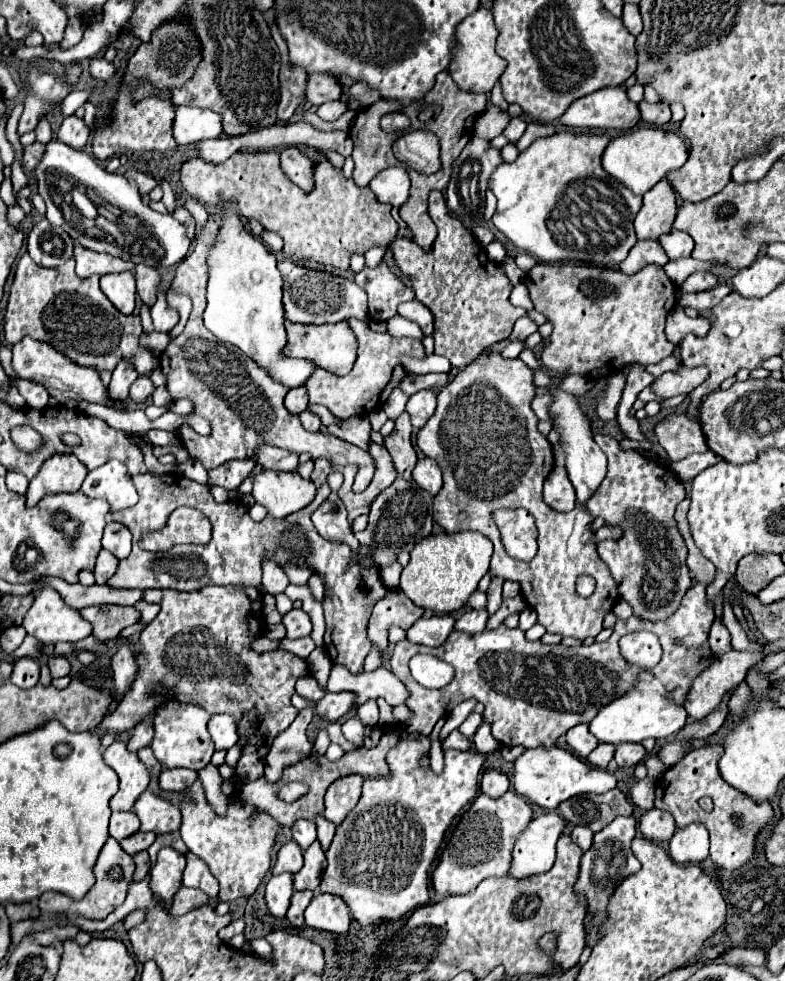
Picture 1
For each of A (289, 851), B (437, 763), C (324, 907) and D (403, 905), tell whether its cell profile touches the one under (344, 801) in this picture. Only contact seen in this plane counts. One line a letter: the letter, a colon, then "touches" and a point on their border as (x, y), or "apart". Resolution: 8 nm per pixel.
A: apart
B: apart
C: apart
D: touches (355, 805)

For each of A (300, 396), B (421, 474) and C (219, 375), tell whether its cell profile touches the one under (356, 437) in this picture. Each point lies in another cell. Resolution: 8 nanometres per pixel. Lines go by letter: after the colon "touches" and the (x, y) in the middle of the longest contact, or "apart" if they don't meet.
A: apart
B: apart
C: touches (347, 441)

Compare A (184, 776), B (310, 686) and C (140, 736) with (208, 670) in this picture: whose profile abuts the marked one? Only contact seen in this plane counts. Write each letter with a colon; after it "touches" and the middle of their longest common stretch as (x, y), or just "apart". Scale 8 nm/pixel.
A: apart
B: touches (297, 681)
C: touches (140, 721)

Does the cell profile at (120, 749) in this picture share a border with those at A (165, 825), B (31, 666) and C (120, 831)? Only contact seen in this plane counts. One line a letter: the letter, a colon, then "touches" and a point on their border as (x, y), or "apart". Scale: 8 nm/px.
A: touches (137, 799)
B: apart
C: touches (122, 811)

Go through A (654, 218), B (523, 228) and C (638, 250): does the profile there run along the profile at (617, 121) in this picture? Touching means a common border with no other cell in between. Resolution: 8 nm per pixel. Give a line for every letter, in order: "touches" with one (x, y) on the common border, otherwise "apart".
A: apart
B: touches (580, 130)
C: apart

